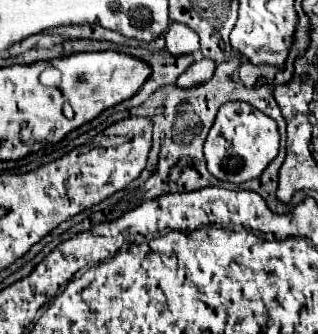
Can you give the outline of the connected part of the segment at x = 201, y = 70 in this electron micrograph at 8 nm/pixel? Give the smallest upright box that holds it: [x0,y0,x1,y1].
[176,59,214,87]

